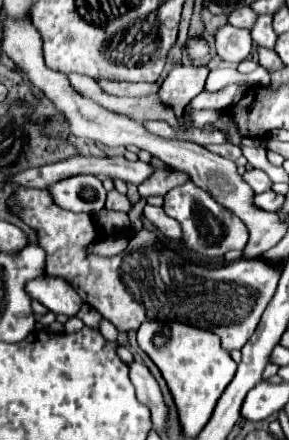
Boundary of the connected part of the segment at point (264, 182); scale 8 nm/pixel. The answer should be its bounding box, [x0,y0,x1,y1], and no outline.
[242,170,272,194]

